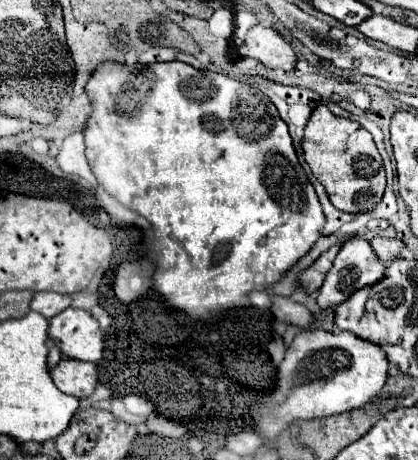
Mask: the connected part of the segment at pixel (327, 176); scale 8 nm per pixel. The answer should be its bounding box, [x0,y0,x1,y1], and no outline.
[302,105,386,213]

